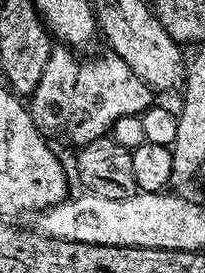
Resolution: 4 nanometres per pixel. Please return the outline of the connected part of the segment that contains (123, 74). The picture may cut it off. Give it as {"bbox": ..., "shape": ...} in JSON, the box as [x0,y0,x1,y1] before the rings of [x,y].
{"bbox":[27,45,155,145],"shape":[[[57,45],[52,48],[44,66],[43,77],[36,85],[27,106],[29,116],[35,121],[41,134],[53,139],[66,139],[69,143],[84,145],[102,138],[112,128],[119,117],[128,115],[141,115],[153,103],[155,92],[143,80],[135,75],[118,55],[104,53],[97,55],[94,59],[77,59],[78,52],[65,45]]]}

